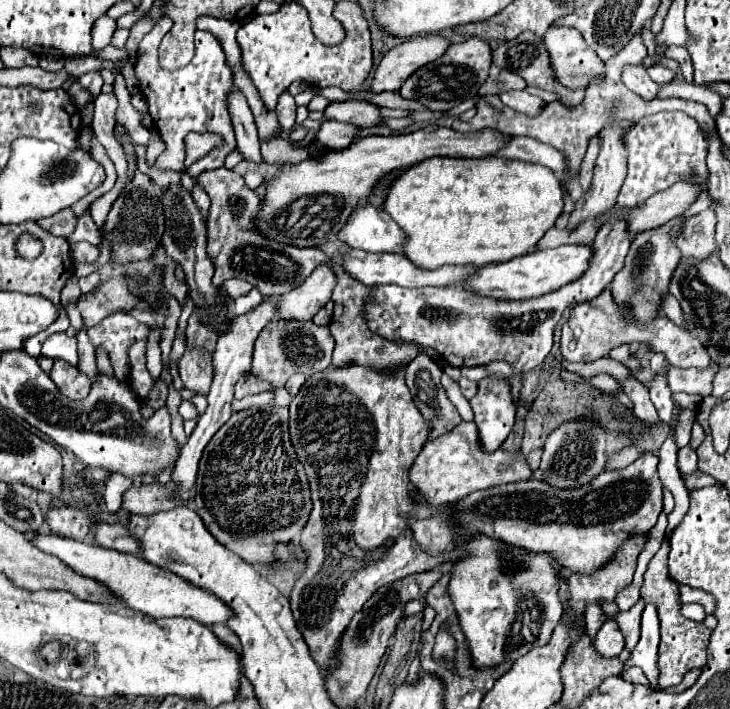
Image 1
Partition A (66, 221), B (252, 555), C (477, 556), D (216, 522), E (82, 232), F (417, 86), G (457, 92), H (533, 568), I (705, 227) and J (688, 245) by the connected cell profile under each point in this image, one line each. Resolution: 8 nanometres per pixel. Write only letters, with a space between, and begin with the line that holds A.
A
B D
C H
E
F G
I J

